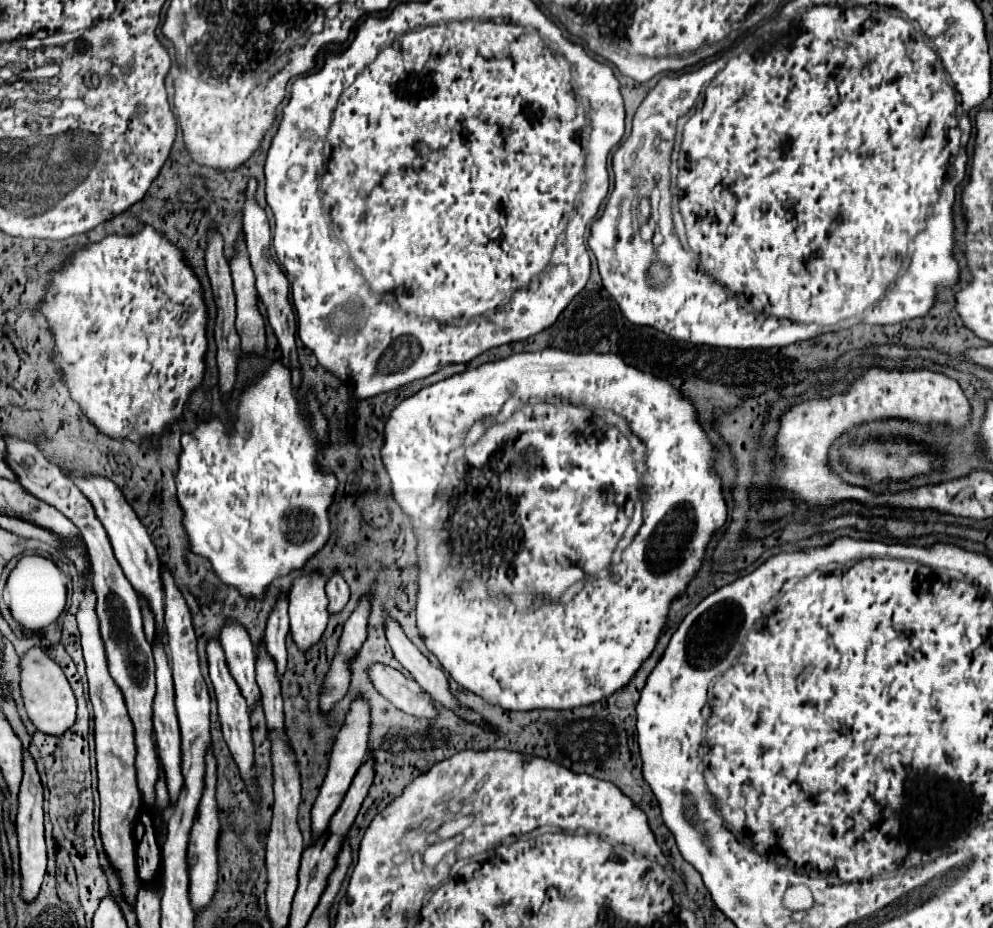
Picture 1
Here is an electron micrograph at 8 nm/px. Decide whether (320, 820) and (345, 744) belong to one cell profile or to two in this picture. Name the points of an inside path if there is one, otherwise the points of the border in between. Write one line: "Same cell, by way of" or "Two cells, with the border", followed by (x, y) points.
Same cell, by way of (324, 800)

